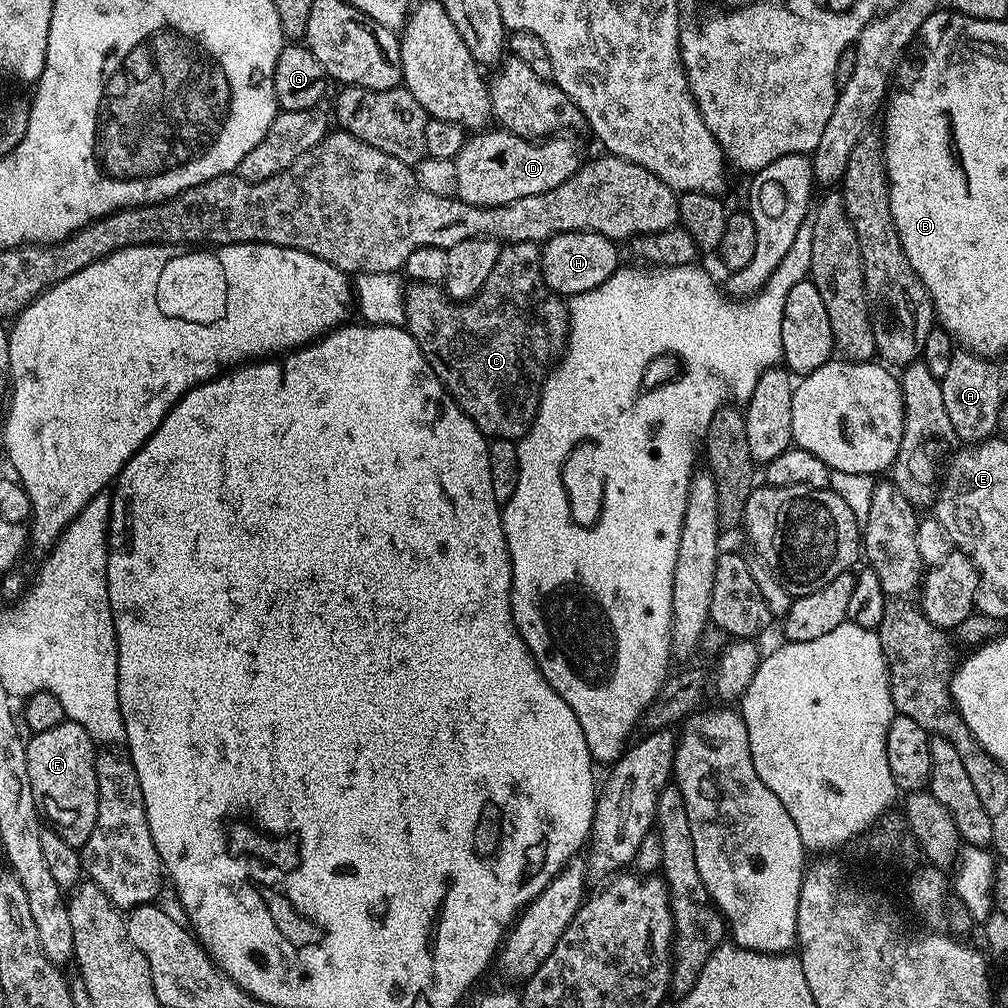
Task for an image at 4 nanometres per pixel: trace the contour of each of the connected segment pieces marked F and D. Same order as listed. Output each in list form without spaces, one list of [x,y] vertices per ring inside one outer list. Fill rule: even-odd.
[[[70,719],[54,726],[54,730],[29,735],[26,740],[26,766],[36,807],[41,817],[52,823],[49,825],[60,835],[62,842],[70,842],[70,846],[78,850],[83,849],[90,838],[98,818],[97,755],[98,748],[90,734]]]
[[[480,130],[469,135],[464,141],[462,150],[456,155],[458,170],[458,186],[456,196],[479,208],[493,208],[510,202],[518,202],[518,198],[530,198],[530,194],[546,194],[546,190],[554,190],[554,186],[562,186],[566,178],[573,176],[582,163],[580,144],[571,140],[571,135],[556,134],[551,138],[536,139],[527,136],[515,136],[512,132]]]

